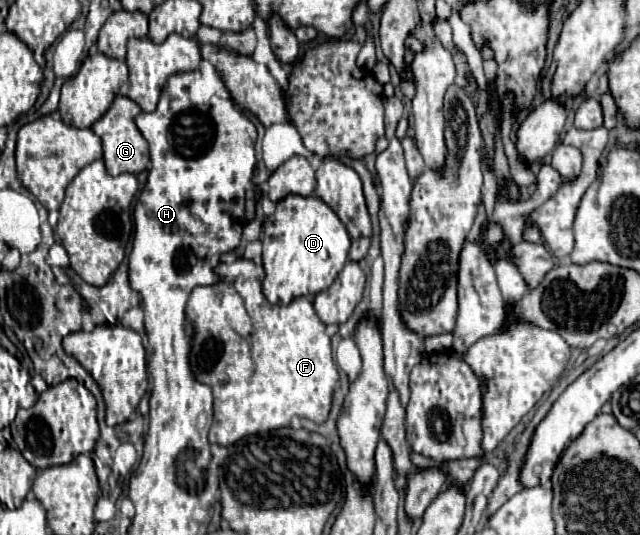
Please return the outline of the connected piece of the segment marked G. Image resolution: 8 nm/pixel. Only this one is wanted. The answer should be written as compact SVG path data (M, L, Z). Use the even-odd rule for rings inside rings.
M118 94L112 102L112 106L108 108L108 112L96 120L92 124L92 130L102 138L104 144L104 162L106 162L106 170L112 176L118 176L122 172L130 172L130 174L138 174L142 170L148 168L148 142L144 140L144 136L140 134L140 130L134 124L136 114L140 114L142 108L132 102L128 96Z

